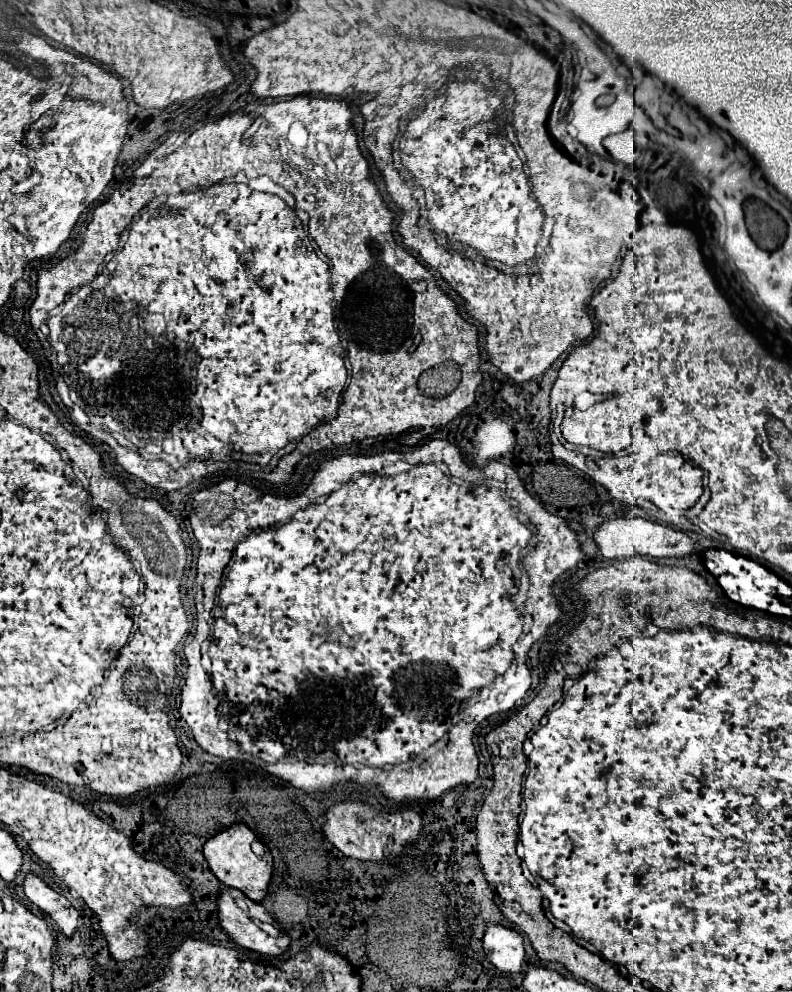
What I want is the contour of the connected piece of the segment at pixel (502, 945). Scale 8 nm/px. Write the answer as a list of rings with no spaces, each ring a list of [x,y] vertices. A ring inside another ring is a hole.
[[[488,925],[484,935],[484,953],[486,959],[500,973],[516,975],[524,971],[524,939],[514,929],[506,929],[502,925]]]

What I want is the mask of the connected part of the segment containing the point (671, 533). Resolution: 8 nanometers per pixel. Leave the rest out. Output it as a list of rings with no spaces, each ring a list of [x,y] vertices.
[[[620,517],[614,521],[602,523],[596,533],[594,541],[600,547],[602,559],[626,559],[634,555],[648,555],[648,557],[690,557],[696,553],[696,541],[688,537],[684,531],[674,527],[642,519],[642,517]]]

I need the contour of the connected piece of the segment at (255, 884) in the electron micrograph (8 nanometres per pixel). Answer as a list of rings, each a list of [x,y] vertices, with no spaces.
[[[232,825],[230,829],[218,833],[210,841],[206,841],[204,857],[206,857],[212,873],[218,877],[220,883],[224,883],[226,887],[232,887],[232,889],[240,889],[252,901],[262,903],[266,899],[266,895],[268,895],[272,869],[264,859],[260,859],[258,855],[252,853],[250,845],[254,841],[256,841],[256,835],[246,825]]]

